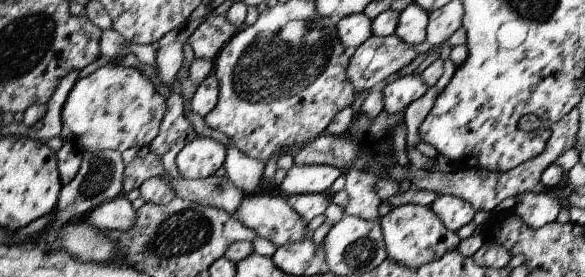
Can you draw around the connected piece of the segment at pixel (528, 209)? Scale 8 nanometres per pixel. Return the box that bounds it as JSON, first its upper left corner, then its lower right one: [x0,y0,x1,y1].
[514,191,562,229]

